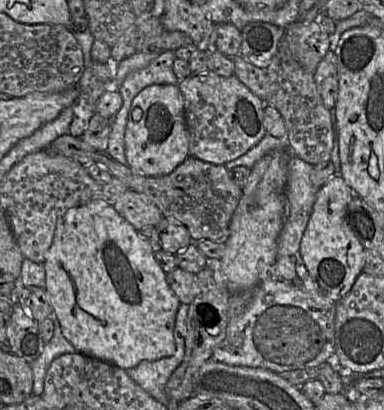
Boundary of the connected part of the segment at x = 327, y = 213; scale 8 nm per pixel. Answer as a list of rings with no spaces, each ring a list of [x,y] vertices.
[[[335,174],[321,186],[300,243],[300,255],[309,275],[332,302],[345,297],[363,272],[366,249],[345,219],[347,206],[356,195],[354,192],[340,174]]]

